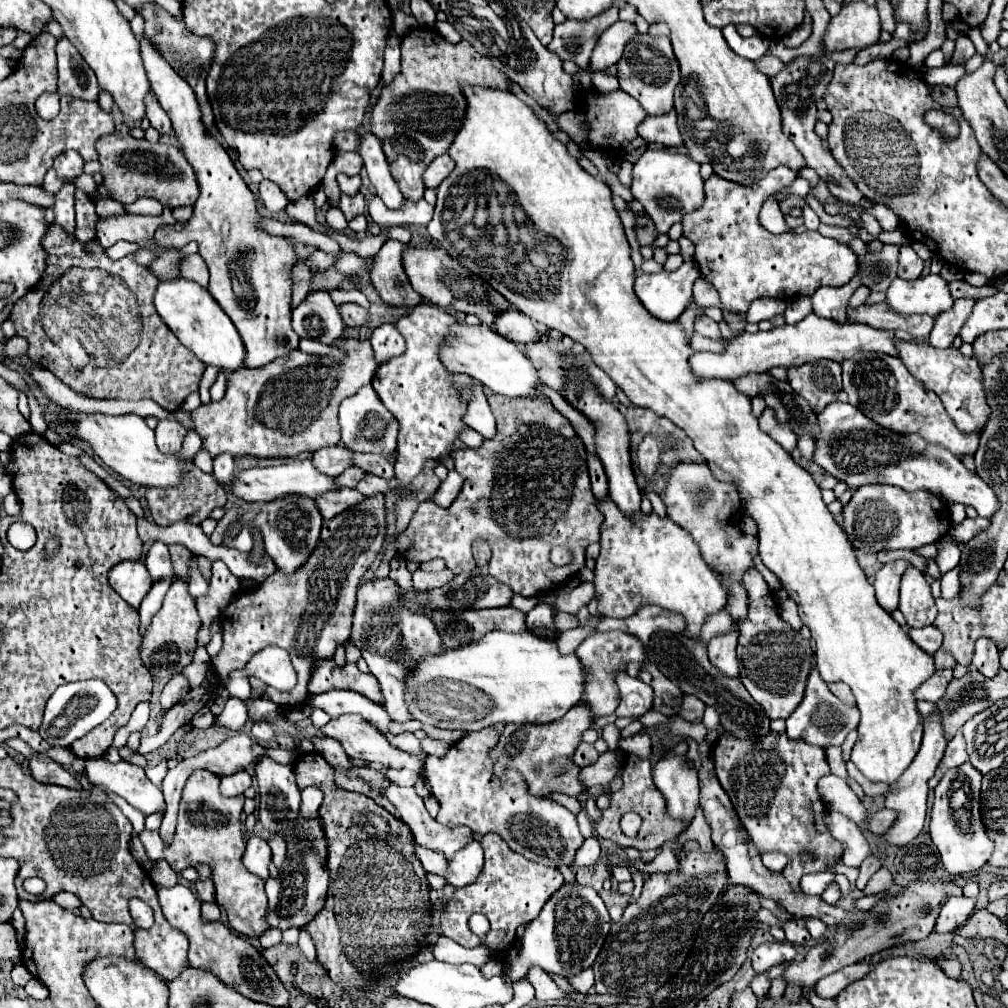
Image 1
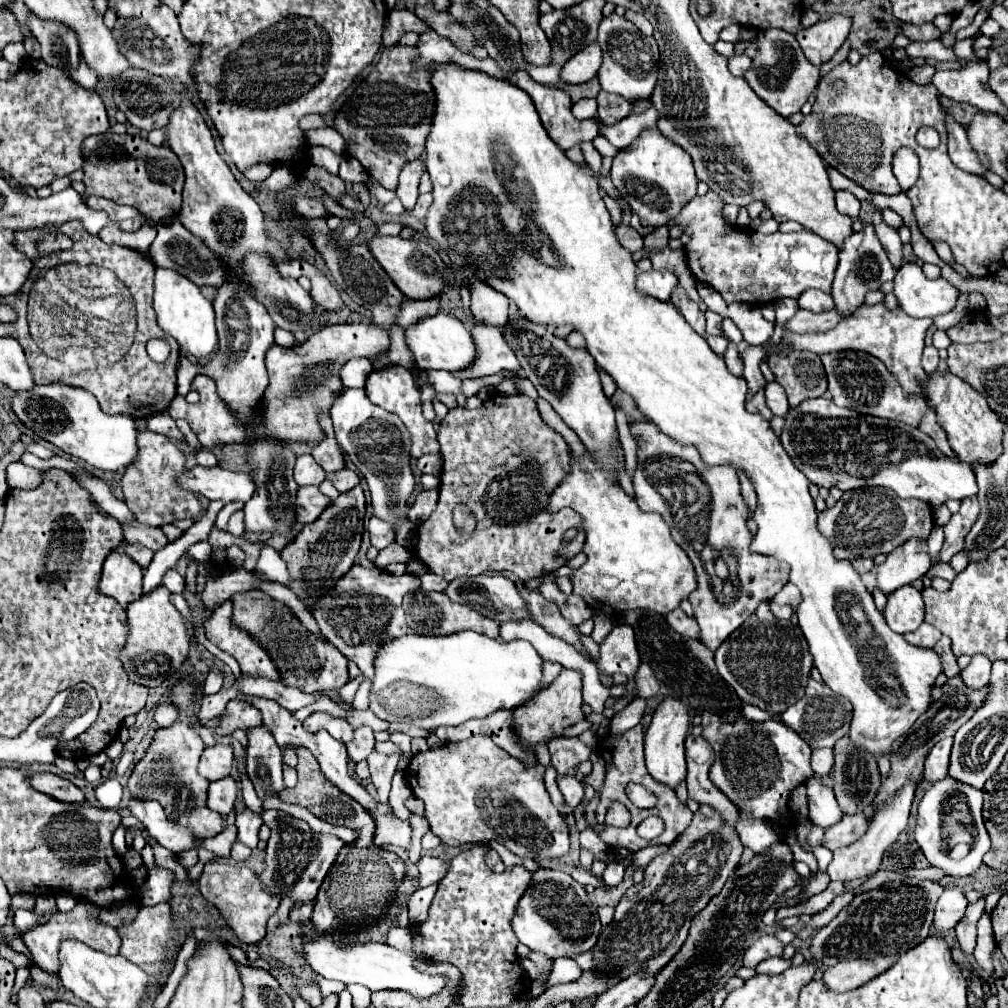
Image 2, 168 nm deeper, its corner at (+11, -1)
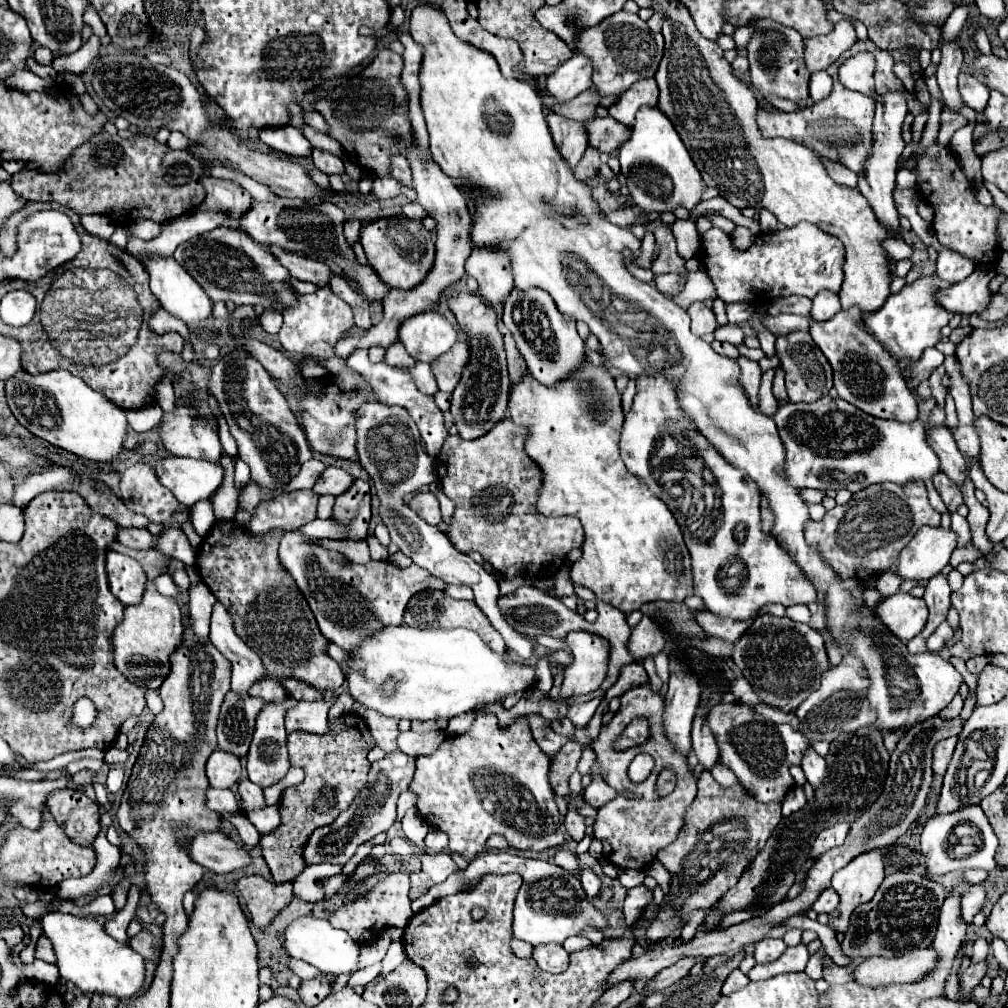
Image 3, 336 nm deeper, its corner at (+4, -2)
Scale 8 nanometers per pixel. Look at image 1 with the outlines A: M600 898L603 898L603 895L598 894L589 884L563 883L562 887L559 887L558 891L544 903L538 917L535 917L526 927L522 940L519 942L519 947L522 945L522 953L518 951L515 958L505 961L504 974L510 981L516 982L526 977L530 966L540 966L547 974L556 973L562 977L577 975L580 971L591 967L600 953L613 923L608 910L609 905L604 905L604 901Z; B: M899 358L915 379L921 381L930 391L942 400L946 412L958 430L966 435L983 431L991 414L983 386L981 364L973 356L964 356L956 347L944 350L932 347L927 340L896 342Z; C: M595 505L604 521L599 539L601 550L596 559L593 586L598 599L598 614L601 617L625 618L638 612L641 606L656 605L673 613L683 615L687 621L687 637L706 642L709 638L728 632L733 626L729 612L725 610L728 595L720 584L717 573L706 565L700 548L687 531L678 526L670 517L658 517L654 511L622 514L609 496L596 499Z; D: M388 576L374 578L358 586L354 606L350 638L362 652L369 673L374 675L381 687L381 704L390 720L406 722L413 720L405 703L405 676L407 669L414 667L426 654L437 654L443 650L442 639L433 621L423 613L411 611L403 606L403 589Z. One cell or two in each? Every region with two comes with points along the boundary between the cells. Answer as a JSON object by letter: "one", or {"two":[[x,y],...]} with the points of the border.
{"A":"one","B":"one","C":{"two":[[724,610],[712,613],[704,620],[700,627],[700,638]]},"D":"one"}

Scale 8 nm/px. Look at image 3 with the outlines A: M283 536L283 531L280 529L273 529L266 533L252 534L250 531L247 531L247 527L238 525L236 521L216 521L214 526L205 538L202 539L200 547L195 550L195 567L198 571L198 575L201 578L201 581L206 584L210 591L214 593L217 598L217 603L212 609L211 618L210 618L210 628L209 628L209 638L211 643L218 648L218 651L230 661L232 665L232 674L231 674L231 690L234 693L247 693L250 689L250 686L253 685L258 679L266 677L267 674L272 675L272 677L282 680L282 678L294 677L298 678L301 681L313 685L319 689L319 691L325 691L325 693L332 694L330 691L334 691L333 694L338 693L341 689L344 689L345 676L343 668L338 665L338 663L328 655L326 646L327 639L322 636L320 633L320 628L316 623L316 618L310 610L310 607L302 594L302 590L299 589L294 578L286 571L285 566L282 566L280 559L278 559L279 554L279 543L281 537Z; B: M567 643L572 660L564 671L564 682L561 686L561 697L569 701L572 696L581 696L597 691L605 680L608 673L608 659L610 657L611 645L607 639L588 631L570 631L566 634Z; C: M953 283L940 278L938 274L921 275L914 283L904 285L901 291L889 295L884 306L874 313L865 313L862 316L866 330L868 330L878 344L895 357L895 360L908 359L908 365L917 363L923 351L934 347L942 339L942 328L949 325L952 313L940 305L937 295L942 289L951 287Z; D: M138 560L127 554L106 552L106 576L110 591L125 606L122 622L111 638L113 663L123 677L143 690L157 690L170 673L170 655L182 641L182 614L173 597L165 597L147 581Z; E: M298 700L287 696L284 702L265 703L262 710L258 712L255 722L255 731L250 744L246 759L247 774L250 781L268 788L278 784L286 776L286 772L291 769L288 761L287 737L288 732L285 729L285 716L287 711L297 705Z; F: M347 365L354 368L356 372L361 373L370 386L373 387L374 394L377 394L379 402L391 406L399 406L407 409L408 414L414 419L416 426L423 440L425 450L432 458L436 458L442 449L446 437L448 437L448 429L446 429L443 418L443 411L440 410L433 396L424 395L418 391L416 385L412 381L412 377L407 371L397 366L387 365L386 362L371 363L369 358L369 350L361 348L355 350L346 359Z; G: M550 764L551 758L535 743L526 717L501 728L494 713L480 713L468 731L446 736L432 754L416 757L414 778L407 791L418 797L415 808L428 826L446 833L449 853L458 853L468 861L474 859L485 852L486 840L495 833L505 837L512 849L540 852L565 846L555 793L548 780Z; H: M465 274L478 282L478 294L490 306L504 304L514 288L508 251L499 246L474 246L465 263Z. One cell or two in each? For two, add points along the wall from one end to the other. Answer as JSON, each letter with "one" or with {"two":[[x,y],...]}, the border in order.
{"A":{"two":[[217,602],[220,602],[227,609],[233,622],[235,634],[257,655],[267,673]]},"B":"one","C":"one","D":{"two":[[149,584],[144,588],[137,604],[125,606]]},"E":"one","F":"one","G":"one","H":"one"}

